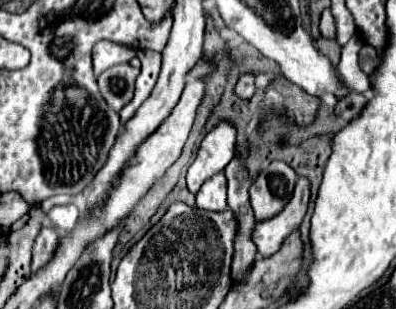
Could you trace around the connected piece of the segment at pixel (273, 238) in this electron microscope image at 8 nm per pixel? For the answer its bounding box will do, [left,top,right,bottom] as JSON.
[252,177,310,257]

